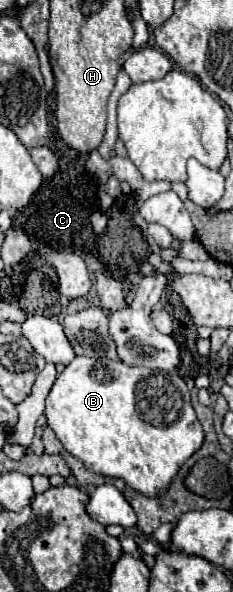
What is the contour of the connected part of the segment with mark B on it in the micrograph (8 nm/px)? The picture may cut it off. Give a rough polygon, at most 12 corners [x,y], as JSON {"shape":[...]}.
{"shape":[[76,357],[48,427],[88,471],[166,493],[204,443],[176,371]]}

